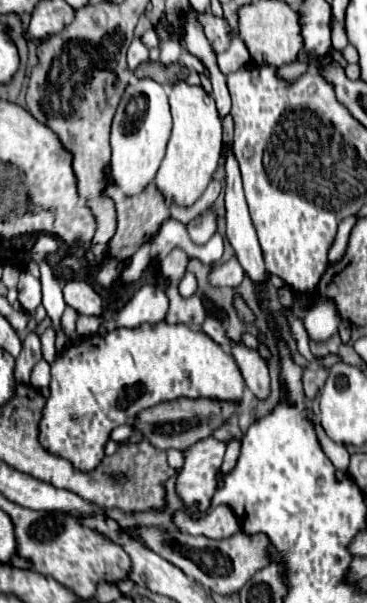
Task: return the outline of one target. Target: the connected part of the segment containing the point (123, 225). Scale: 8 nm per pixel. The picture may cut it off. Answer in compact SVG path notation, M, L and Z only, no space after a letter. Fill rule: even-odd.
M108 183L106 193L116 203L116 213L118 213L118 229L116 229L116 235L112 237L112 241L108 243L108 253L118 259L128 259L140 245L148 243L158 233L162 223L168 219L166 199L158 193L158 189L154 185L148 185L140 195L126 197L116 185Z

